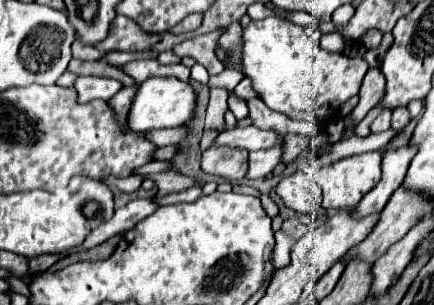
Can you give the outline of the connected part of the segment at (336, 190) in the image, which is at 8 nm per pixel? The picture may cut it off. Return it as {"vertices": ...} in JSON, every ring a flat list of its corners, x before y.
{"vertices":[[368,151,362,155,352,155,344,157,328,167,322,167,314,175,316,183,322,189,324,195,324,209,344,209,344,207,354,207,382,177,382,155,378,151]]}

